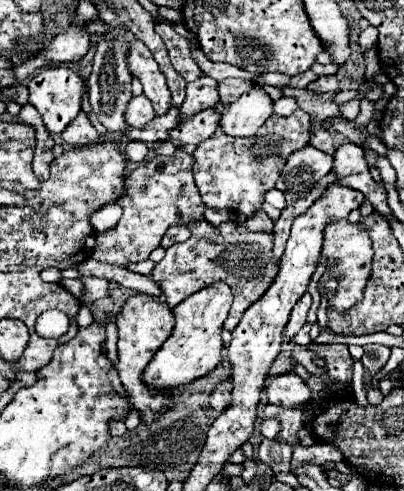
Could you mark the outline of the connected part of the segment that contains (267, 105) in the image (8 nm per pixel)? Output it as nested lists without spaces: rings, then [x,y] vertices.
[[[253,86],[249,92],[239,96],[229,108],[223,112],[221,128],[229,136],[255,136],[263,122],[273,114],[273,100],[269,94]]]

